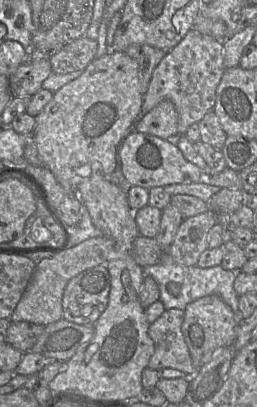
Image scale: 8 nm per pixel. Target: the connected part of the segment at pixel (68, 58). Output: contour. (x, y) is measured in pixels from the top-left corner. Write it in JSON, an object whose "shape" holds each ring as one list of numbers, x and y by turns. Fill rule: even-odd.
{"shape":[[85,36,64,44,56,53,50,55,52,72,64,74,84,68,96,58,98,50,97,40]]}

